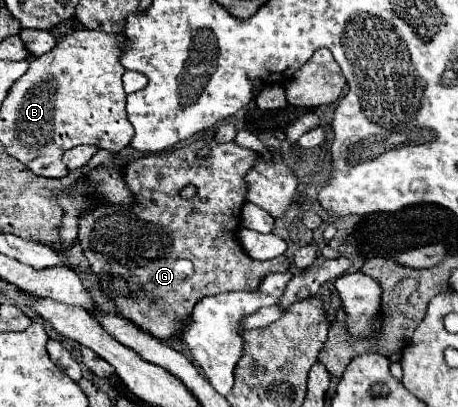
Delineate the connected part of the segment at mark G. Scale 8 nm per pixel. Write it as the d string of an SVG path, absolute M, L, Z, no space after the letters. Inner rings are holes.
M213 137L197 139L181 149L145 155L125 167L125 179L137 199L135 205L99 205L83 213L79 219L77 239L89 261L89 269L97 277L111 273L113 277L123 277L129 283L127 287L131 289L131 297L115 297L115 307L125 319L133 321L145 333L161 341L169 341L175 337L179 321L193 311L193 305L201 297L223 291L255 291L267 273L289 269L291 263L285 255L269 261L251 259L237 239L241 207L247 197L245 175L253 169L257 157L259 153L253 149L241 147L235 141L217 145ZM189 183L197 187L197 195L193 199L181 199L179 189Z

